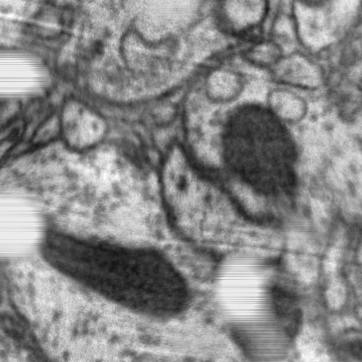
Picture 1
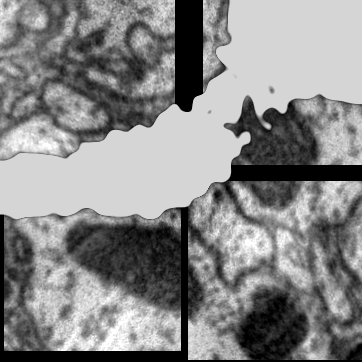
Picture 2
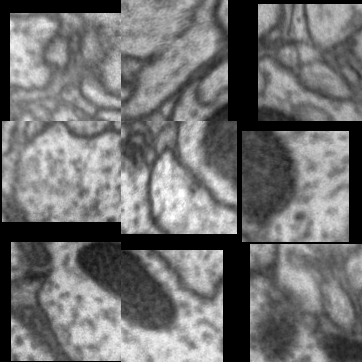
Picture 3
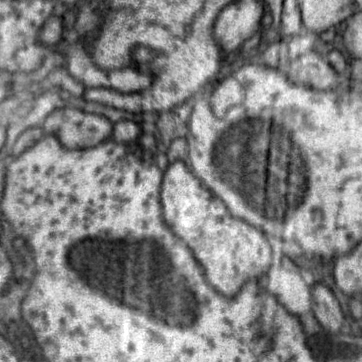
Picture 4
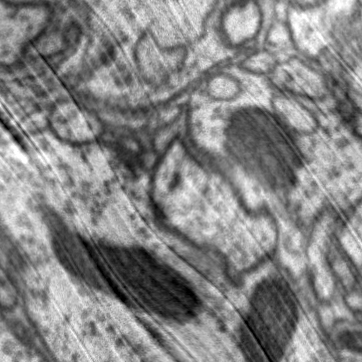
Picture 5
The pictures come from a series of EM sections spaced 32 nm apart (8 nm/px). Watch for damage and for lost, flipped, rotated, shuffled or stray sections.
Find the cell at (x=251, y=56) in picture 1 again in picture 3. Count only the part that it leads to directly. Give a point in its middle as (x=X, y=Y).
(x=289, y=57)

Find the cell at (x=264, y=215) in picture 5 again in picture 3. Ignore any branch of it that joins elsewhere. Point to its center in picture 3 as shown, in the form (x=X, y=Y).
(x=207, y=254)

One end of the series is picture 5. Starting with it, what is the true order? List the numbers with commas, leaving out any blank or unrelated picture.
5, 1, 2, 3, 4

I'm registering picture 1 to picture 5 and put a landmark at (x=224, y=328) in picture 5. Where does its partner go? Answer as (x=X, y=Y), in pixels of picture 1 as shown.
(x=211, y=321)

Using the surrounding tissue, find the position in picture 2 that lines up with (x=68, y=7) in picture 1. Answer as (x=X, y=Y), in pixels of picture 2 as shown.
(x=56, y=1)

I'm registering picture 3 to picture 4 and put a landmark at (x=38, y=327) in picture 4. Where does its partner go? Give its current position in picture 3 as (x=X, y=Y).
(x=52, y=314)

